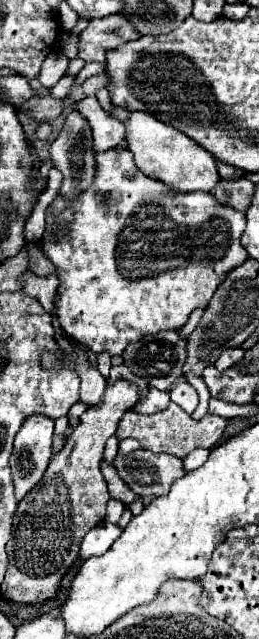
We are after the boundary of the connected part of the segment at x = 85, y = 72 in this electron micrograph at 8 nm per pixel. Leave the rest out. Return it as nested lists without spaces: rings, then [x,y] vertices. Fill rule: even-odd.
[[[87,62],[77,74],[77,84],[83,84],[93,74],[103,74],[103,64],[101,62]]]

